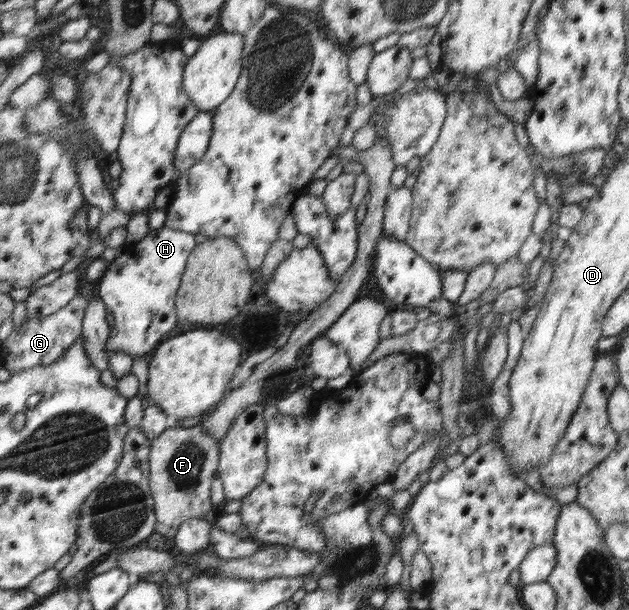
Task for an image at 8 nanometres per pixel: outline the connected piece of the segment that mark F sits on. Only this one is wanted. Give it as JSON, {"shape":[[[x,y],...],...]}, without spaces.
{"shape":[[[175,425],[152,440],[148,458],[148,485],[154,500],[156,537],[165,537],[169,543],[179,526],[191,518],[205,518],[213,509],[210,490],[218,470],[220,445],[218,440],[199,425]]]}

